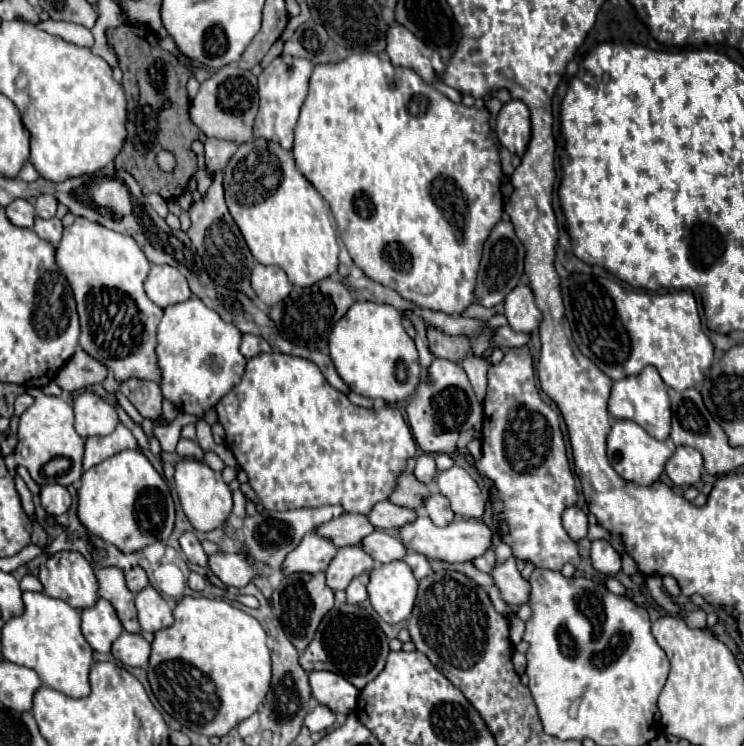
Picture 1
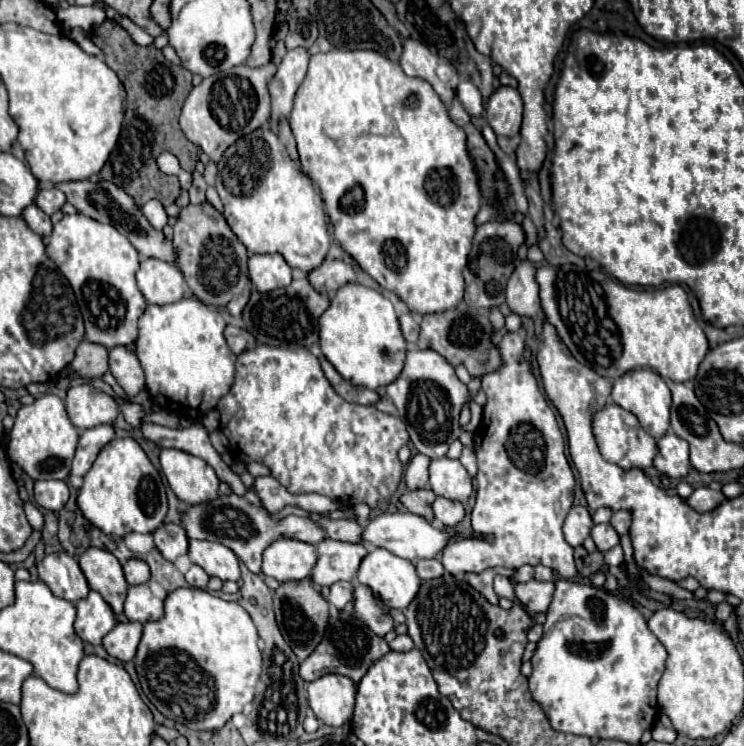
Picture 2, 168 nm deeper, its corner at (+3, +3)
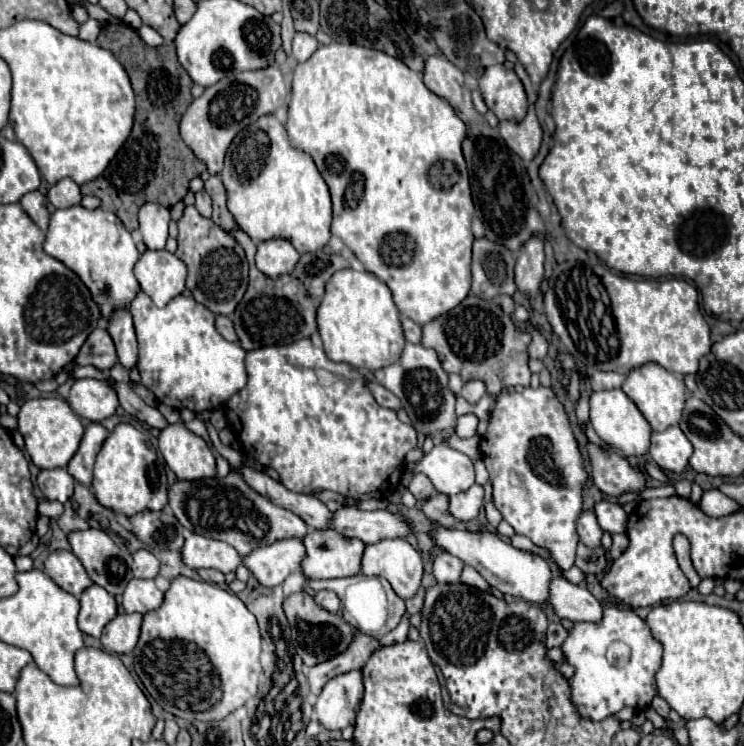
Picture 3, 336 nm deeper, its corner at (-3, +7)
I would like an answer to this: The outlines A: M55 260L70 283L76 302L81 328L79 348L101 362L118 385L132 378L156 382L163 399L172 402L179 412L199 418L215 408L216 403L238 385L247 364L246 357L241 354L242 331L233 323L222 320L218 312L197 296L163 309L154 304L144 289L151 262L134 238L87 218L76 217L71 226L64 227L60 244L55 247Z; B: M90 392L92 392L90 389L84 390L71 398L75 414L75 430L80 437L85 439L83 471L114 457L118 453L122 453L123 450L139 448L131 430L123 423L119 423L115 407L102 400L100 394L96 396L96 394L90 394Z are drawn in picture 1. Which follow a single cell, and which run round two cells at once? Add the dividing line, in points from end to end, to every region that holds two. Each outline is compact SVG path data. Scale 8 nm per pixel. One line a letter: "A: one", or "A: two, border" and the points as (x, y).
A: two, border (163, 308), (162, 317), (157, 325), (155, 347), (157, 366), (161, 374), (160, 384)
B: two, border (118, 422), (111, 432), (105, 435), (90, 436), (85, 439)

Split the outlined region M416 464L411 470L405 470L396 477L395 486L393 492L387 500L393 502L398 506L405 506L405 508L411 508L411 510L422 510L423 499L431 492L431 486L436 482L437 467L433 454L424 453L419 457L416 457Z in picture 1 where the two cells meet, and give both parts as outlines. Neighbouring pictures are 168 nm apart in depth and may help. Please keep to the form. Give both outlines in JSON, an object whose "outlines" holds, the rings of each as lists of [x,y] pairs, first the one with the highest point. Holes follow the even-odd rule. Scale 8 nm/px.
{"outlines":[[[[424,453],[416,458],[415,467],[411,469],[412,473],[414,473],[414,476],[416,476],[420,482],[432,486],[432,484],[436,482],[437,477],[437,467],[434,455]]],[[[408,469],[396,477],[393,492],[387,500],[398,506],[405,506],[411,510],[422,510],[423,499],[431,492],[431,486],[420,482],[412,470]]]]}

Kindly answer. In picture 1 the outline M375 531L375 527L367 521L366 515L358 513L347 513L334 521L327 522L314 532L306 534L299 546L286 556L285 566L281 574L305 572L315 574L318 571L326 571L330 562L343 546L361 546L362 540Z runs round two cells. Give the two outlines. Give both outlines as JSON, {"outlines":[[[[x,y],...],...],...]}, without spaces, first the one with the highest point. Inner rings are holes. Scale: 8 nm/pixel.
{"outlines":[[[[358,513],[344,514],[316,529],[318,534],[330,538],[338,548],[361,546],[362,540],[374,531],[375,527],[370,525],[366,515]]],[[[316,531],[306,534],[299,546],[286,556],[281,574],[305,572],[315,574],[326,571],[338,552],[338,546],[330,538],[321,536]]]]}

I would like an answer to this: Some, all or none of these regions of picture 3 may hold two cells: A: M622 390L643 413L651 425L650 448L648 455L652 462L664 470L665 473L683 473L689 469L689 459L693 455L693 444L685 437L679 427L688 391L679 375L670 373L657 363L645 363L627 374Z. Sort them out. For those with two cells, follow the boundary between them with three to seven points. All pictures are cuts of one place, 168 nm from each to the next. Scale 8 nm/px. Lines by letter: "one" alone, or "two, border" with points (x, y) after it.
A: two, border (678, 424), (672, 424), (664, 430), (652, 432)

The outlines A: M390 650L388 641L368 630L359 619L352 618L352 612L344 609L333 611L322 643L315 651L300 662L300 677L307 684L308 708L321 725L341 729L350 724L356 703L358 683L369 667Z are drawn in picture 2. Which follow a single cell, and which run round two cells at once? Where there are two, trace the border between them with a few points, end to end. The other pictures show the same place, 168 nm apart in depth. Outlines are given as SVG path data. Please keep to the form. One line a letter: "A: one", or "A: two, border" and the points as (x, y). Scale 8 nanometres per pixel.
A: two, border (307, 685), (312, 680), (327, 673), (344, 674), (356, 685)

